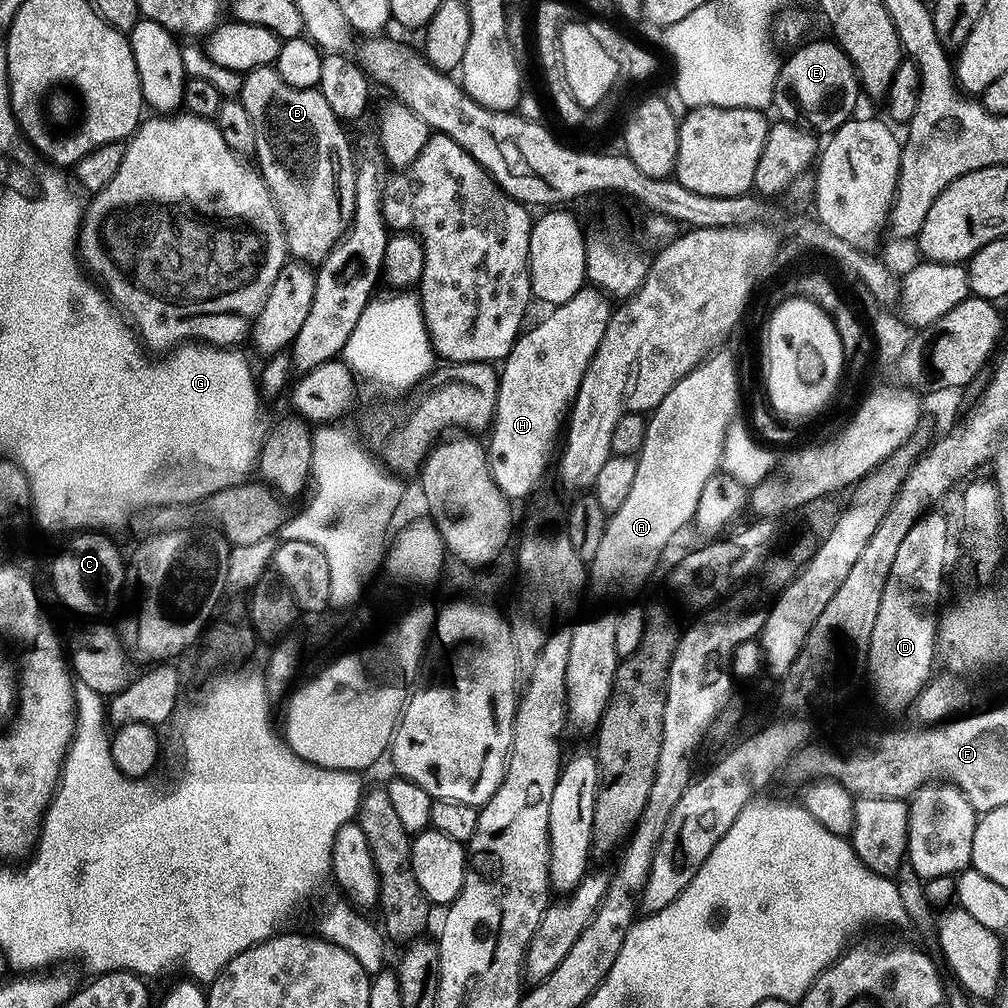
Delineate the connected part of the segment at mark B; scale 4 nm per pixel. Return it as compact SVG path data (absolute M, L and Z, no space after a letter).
M272 66L258 67L243 73L238 99L246 114L250 114L250 126L254 126L254 160L270 190L276 209L280 211L288 251L305 264L319 265L348 231L354 214L357 161L352 160L352 144L344 133L345 125L335 116L318 87L290 86L282 82L282 74L278 74Z

